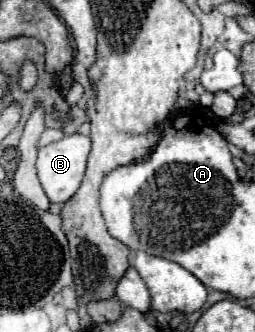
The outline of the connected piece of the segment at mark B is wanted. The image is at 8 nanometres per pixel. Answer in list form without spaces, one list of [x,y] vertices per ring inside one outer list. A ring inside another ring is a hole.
[[[80,133],[66,135],[66,137],[46,145],[38,151],[36,171],[38,171],[38,179],[42,183],[42,189],[44,189],[46,197],[50,199],[50,203],[62,205],[78,191],[78,187],[82,183],[82,177],[84,177],[88,153],[90,153],[90,137],[80,135]]]

